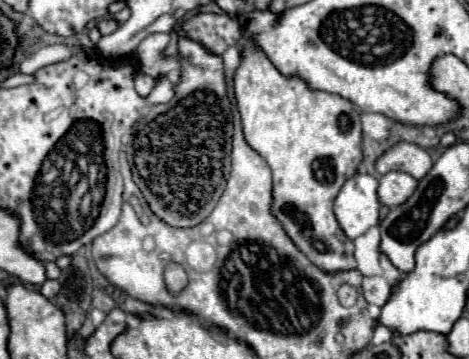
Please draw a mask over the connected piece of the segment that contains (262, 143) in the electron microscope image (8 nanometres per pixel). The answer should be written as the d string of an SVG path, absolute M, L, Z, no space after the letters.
M250 40L242 50L242 62L234 72L234 96L238 112L242 118L244 140L254 148L272 170L272 212L274 218L282 224L294 246L308 256L308 260L318 266L322 272L346 272L356 268L354 246L342 232L336 216L332 212L334 198L340 192L342 184L356 174L358 164L362 162L362 130L360 130L360 112L354 110L352 102L330 92L312 90L298 76L284 76L268 60L268 56Z

